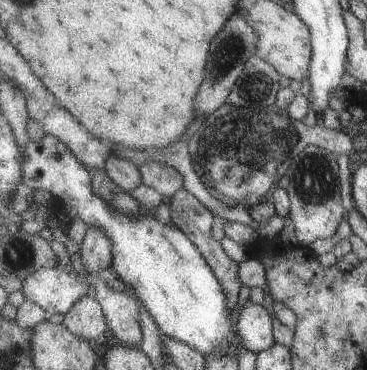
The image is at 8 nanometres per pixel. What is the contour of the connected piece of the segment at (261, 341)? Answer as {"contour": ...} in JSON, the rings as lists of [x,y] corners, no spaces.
{"contour":[[[248,300],[239,313],[237,338],[245,348],[256,354],[278,343],[275,316],[270,306],[270,302],[261,304]]]}

